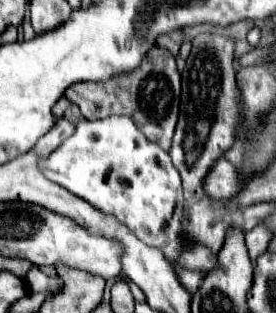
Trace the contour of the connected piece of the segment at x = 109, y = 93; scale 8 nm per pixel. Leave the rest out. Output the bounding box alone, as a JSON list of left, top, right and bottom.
[66,47,180,151]

